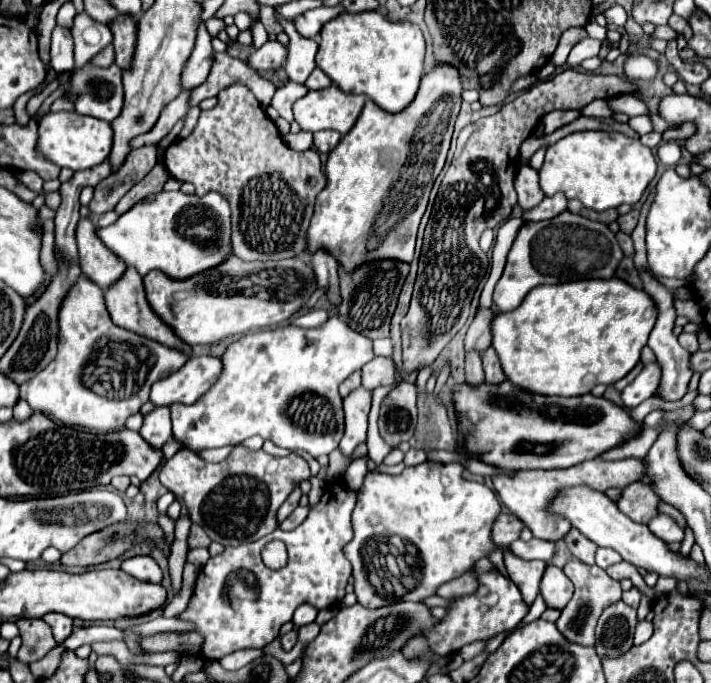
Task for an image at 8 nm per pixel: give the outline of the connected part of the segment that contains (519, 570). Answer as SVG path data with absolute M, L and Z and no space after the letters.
M504 547L504 565L506 565L510 579L518 585L522 597L530 605L538 595L538 585L540 585L542 573L546 569L546 563L544 561L520 559L508 547Z

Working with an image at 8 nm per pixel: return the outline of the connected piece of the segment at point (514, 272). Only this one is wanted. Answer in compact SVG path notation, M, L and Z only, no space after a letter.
M570 211L548 221L524 221L506 259L504 273L494 289L494 305L500 311L514 311L526 293L544 283L570 283L580 279L610 279L614 277L622 249L608 225L590 221Z

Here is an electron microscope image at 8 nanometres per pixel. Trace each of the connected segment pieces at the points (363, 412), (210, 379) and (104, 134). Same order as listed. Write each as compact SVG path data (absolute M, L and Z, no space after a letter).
M358 387L356 393L350 393L350 397L344 399L346 433L344 433L340 447L338 447L344 457L350 457L356 451L356 447L366 441L370 397L372 397L372 393L368 389Z
M190 357L178 373L154 383L150 401L170 407L172 403L192 405L204 397L222 375L222 361L218 357Z
M50 111L38 121L36 151L46 161L58 167L70 167L72 171L90 169L110 155L110 147L112 147L112 129L110 123L102 119L82 117L76 111L58 111L58 113Z

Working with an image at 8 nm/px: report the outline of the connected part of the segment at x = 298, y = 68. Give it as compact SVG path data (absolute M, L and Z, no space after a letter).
M274 8L274 15L277 21L283 27L284 32L290 37L290 43L288 43L288 61L284 65L284 71L288 75L290 81L296 81L296 83L304 83L308 79L308 75L312 73L312 69L316 67L316 51L318 51L318 43L314 39L304 39L296 33L296 29L293 23L282 17L277 8Z

